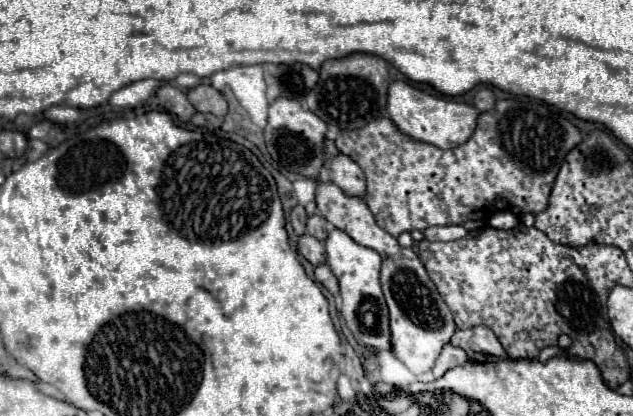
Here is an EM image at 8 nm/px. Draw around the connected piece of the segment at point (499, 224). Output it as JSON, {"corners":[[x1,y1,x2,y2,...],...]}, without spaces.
{"corners":[[511,211,495,213,495,215,489,219,489,225,495,227,495,229,513,229,517,223,519,223,519,219,517,219,517,215,513,215]]}

